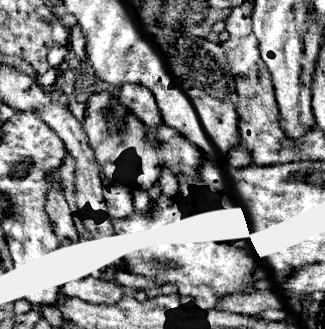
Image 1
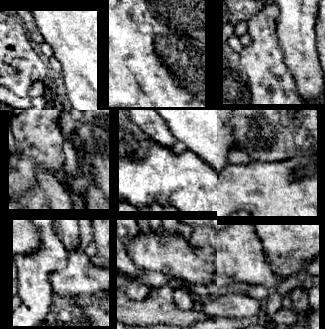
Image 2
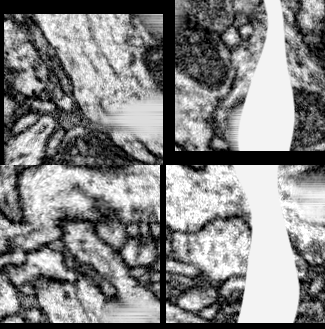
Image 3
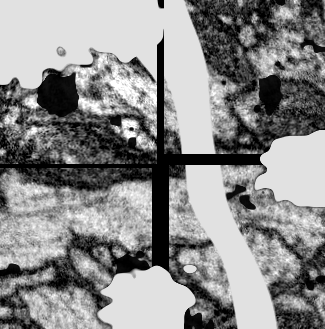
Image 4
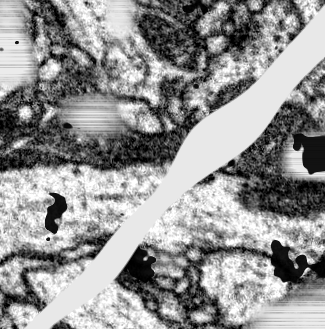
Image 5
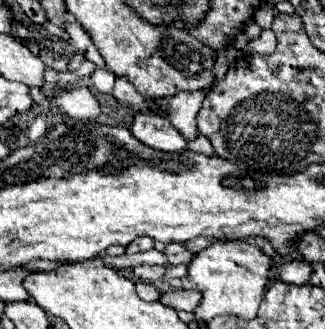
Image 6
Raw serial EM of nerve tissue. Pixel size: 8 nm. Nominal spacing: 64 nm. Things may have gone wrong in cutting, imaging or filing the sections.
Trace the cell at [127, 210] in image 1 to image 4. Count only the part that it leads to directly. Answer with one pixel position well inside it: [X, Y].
[102, 253]

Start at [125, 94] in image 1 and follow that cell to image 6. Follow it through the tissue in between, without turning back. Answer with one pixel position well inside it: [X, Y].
[154, 130]

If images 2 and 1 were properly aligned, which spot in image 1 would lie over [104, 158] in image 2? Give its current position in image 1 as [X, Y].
[99, 147]

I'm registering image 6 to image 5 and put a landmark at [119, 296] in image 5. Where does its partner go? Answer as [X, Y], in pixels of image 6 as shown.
[109, 285]

